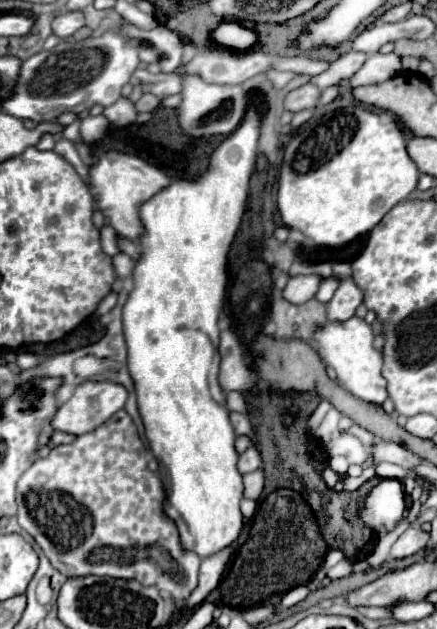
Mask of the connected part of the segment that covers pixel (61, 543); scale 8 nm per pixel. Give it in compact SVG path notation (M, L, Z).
M120 409L92 433L74 443L58 445L46 459L38 459L18 481L18 523L40 545L54 569L66 577L104 575L114 579L136 579L166 591L174 601L184 601L198 585L200 557L180 545L176 523L164 513L164 487L148 469L146 449L130 415Z

